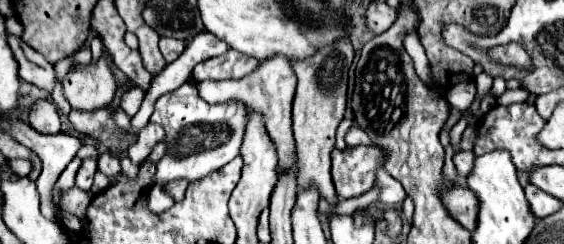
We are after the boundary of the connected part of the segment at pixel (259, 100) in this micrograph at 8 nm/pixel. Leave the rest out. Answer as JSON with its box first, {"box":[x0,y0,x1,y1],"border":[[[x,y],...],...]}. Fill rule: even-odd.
{"box":[196,56,296,170],"border":[[[274,56],[270,60],[264,60],[258,66],[258,70],[254,70],[250,76],[244,76],[240,80],[204,80],[196,82],[196,88],[198,88],[200,96],[210,104],[220,104],[226,100],[242,100],[254,112],[260,112],[260,116],[264,118],[266,132],[272,138],[272,142],[276,144],[278,170],[284,168],[284,164],[288,164],[288,160],[292,160],[294,136],[292,136],[292,120],[290,120],[292,114],[290,112],[292,112],[292,98],[294,98],[294,90],[296,90],[296,74],[284,56]]]}

